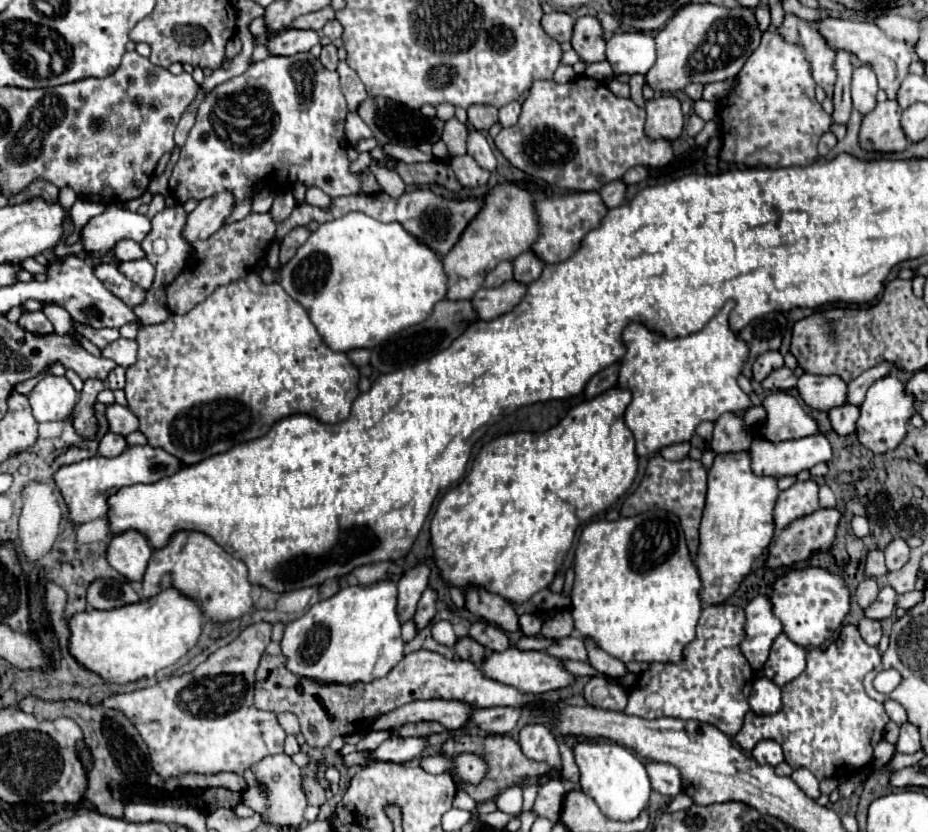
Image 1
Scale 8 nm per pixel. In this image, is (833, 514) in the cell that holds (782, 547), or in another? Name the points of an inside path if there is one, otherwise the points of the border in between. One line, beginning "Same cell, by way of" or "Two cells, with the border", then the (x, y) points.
Same cell, by way of (790, 532)

